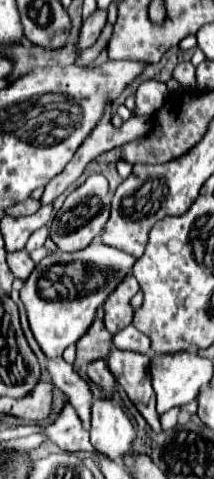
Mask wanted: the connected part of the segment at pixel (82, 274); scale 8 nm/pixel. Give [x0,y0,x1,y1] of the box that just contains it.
[20,240,138,358]

